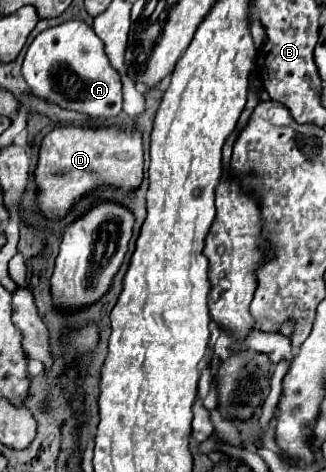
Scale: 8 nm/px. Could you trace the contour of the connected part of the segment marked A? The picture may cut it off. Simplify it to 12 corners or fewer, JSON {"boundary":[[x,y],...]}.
{"boundary":[[84,21],[42,31],[34,95],[94,117],[122,111],[120,77]]}

